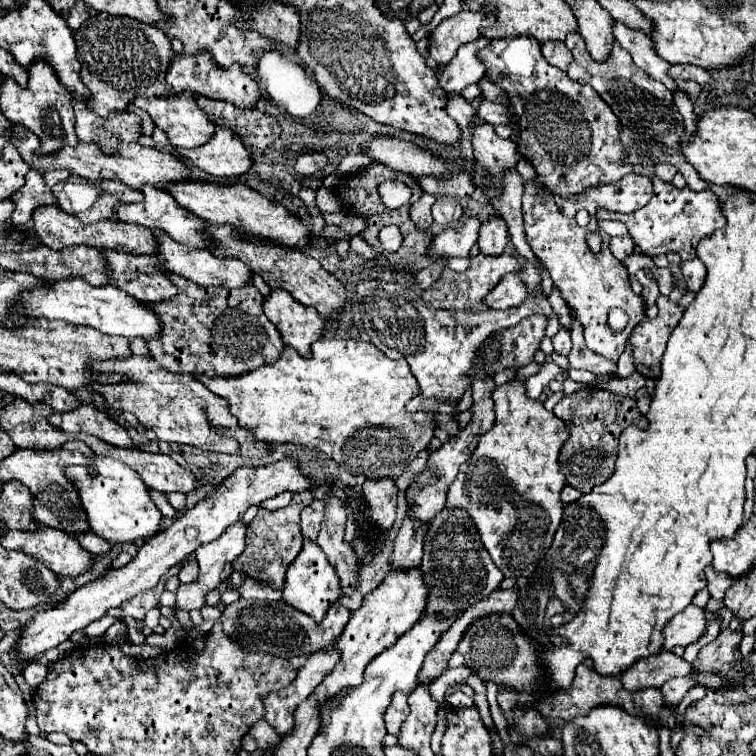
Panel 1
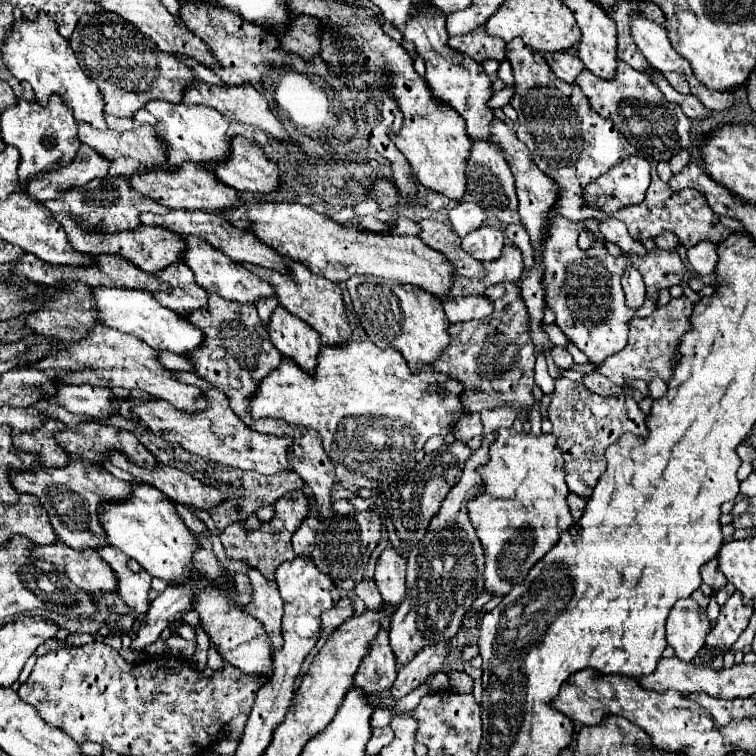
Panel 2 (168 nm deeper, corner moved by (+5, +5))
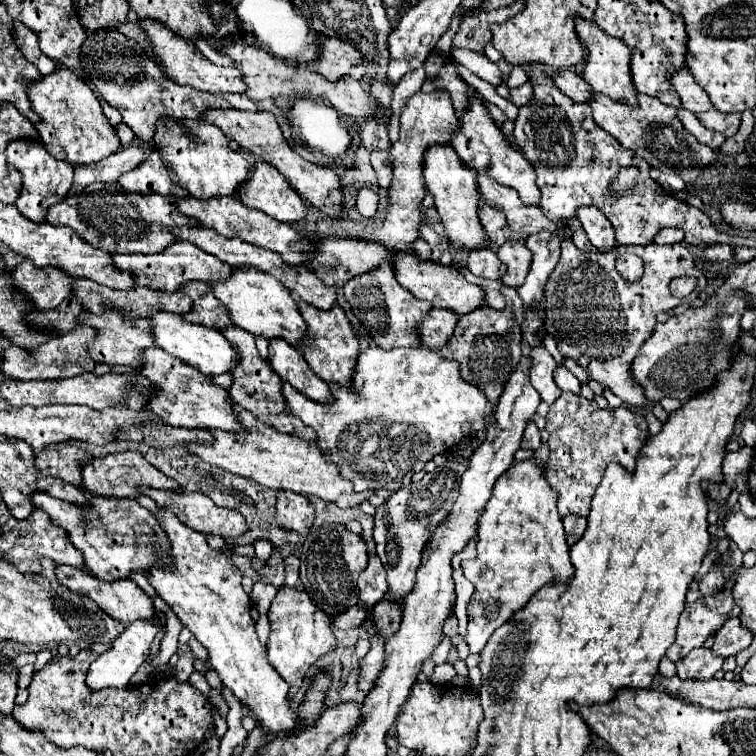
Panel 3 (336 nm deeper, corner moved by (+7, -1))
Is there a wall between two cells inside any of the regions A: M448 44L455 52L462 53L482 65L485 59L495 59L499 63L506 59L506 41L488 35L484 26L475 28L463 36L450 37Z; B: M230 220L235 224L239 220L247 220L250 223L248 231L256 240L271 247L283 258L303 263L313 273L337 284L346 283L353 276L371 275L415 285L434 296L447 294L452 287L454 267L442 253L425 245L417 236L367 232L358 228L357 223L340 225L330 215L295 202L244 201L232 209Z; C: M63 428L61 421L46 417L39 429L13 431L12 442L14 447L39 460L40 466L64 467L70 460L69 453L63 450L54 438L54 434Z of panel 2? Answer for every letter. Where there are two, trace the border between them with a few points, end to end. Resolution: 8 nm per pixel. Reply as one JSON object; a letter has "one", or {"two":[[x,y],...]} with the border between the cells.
{"A":"one","B":"one","C":"one"}

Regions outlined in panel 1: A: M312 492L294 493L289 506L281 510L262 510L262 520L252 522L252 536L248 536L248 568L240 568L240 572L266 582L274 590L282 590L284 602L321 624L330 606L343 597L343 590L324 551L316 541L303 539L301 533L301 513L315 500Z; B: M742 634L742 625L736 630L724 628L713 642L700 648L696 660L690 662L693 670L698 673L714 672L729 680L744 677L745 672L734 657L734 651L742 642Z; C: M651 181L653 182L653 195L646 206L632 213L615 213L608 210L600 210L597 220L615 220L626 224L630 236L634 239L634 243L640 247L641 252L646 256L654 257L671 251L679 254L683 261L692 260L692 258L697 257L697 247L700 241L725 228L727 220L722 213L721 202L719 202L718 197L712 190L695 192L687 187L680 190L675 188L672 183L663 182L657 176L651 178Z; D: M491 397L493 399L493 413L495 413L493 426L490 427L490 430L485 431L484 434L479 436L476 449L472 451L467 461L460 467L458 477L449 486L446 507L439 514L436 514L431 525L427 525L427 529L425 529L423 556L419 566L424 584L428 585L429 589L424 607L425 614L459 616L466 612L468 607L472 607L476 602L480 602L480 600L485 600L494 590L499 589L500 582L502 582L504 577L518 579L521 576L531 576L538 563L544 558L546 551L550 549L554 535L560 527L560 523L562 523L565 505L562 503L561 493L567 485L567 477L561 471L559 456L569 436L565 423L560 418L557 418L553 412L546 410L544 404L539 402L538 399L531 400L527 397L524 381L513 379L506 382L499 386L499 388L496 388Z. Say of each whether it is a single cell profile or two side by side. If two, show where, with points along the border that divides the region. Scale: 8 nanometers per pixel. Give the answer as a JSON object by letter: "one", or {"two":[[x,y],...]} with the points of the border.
{"A":{"two":[[303,539],[300,551],[287,566],[282,589]]},"B":"one","C":"one","D":{"two":[[446,507],[457,506],[465,511],[474,522],[479,537],[491,560],[504,576]]}}

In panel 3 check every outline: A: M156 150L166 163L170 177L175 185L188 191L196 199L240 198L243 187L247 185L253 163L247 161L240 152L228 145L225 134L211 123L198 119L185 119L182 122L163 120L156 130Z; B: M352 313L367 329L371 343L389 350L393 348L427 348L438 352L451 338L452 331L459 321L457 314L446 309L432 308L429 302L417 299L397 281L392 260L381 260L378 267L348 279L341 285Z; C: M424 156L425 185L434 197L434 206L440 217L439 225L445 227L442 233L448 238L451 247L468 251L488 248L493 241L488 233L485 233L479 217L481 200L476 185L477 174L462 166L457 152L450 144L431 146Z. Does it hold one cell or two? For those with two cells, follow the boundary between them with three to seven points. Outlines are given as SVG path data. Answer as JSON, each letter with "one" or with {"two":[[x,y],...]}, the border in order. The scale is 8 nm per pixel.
{"A":"one","B":{"two":[[431,307],[414,328],[420,345]]},"C":"one"}

